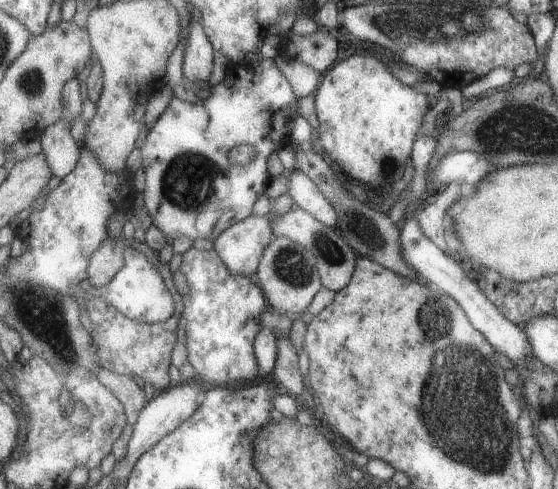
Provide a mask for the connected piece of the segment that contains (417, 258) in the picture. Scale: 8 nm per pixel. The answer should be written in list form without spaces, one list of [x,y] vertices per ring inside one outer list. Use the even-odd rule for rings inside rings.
[[[409,212],[405,217],[405,224],[399,232],[399,246],[401,246],[403,260],[417,270],[417,274],[423,278],[424,282],[436,287],[447,296],[451,296],[457,302],[457,306],[463,310],[463,314],[467,316],[473,328],[483,334],[491,347],[505,356],[509,362],[527,369],[536,364],[531,356],[531,348],[529,348],[525,332],[497,312],[497,308],[493,307],[491,302],[483,295],[481,282],[475,279],[473,275],[466,276],[449,255],[445,256],[441,250],[431,244],[431,240],[427,240],[421,232],[417,220],[413,218],[413,212]]]

